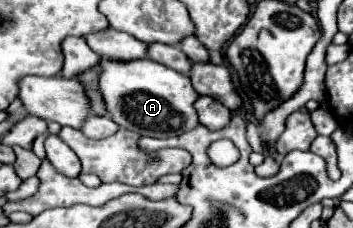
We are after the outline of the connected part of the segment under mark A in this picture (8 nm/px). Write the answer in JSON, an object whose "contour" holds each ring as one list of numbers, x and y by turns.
{"contour":[[102,58,102,68,100,92,110,118,118,122,118,126,152,138,172,138,178,136,180,130,188,132,198,126,194,102,200,94,192,88,188,76,148,58,142,62,108,62,108,58]]}

